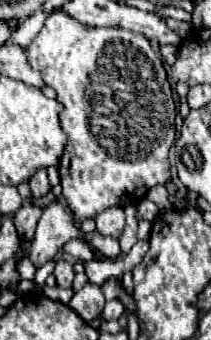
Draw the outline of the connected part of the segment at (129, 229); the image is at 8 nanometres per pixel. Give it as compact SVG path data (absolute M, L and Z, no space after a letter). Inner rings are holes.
M126 205L124 207L124 213L126 213L126 225L124 225L124 231L122 231L122 235L120 235L118 241L120 241L122 253L126 255L134 247L134 243L138 241L136 239L136 231L138 231L140 219L136 217L136 205Z

